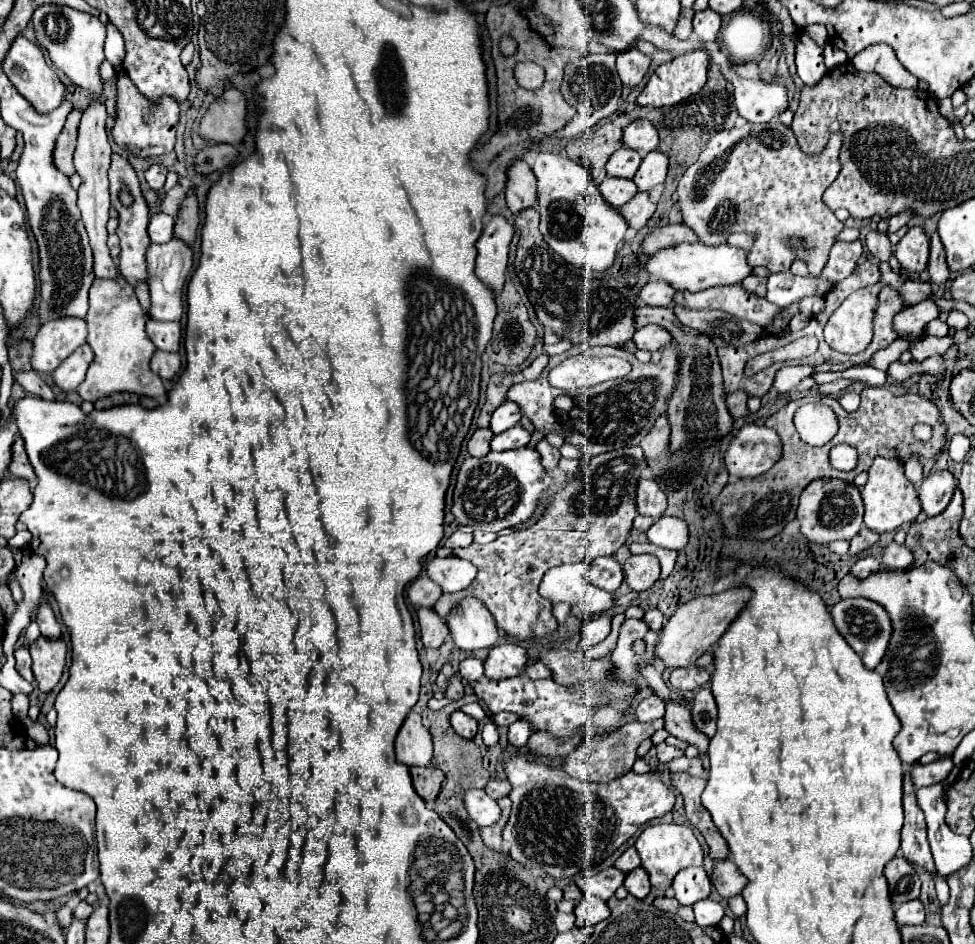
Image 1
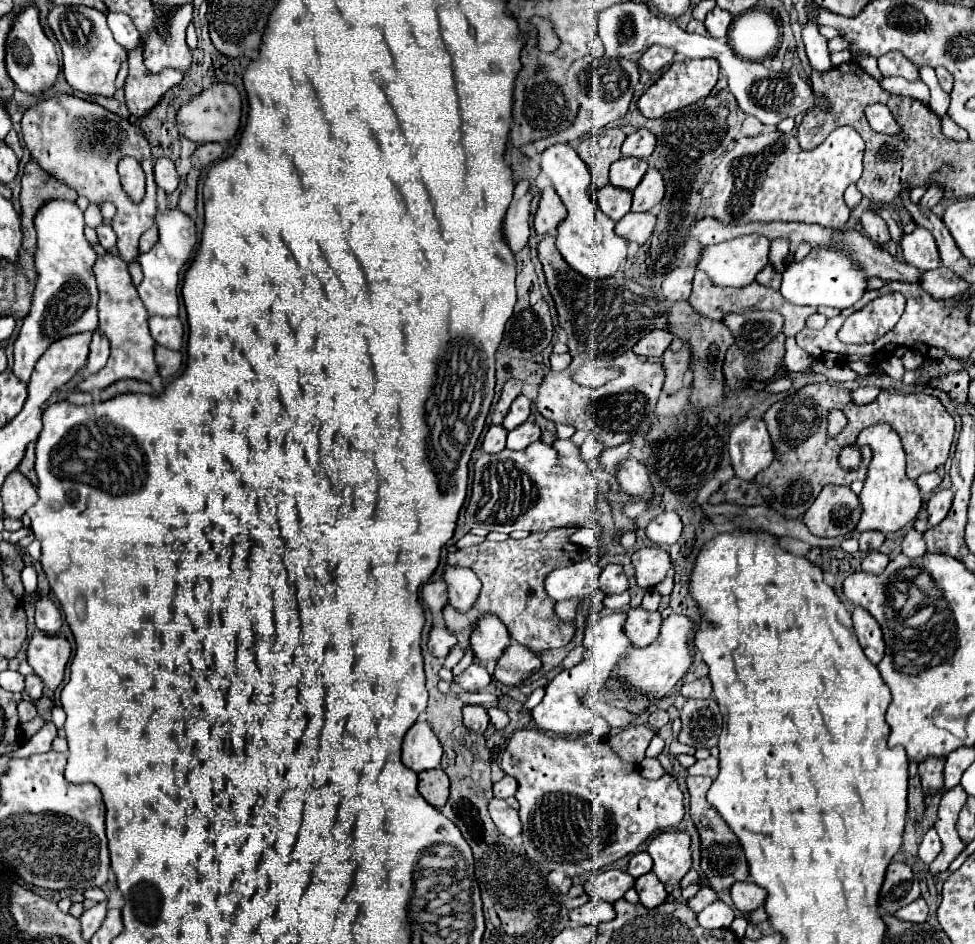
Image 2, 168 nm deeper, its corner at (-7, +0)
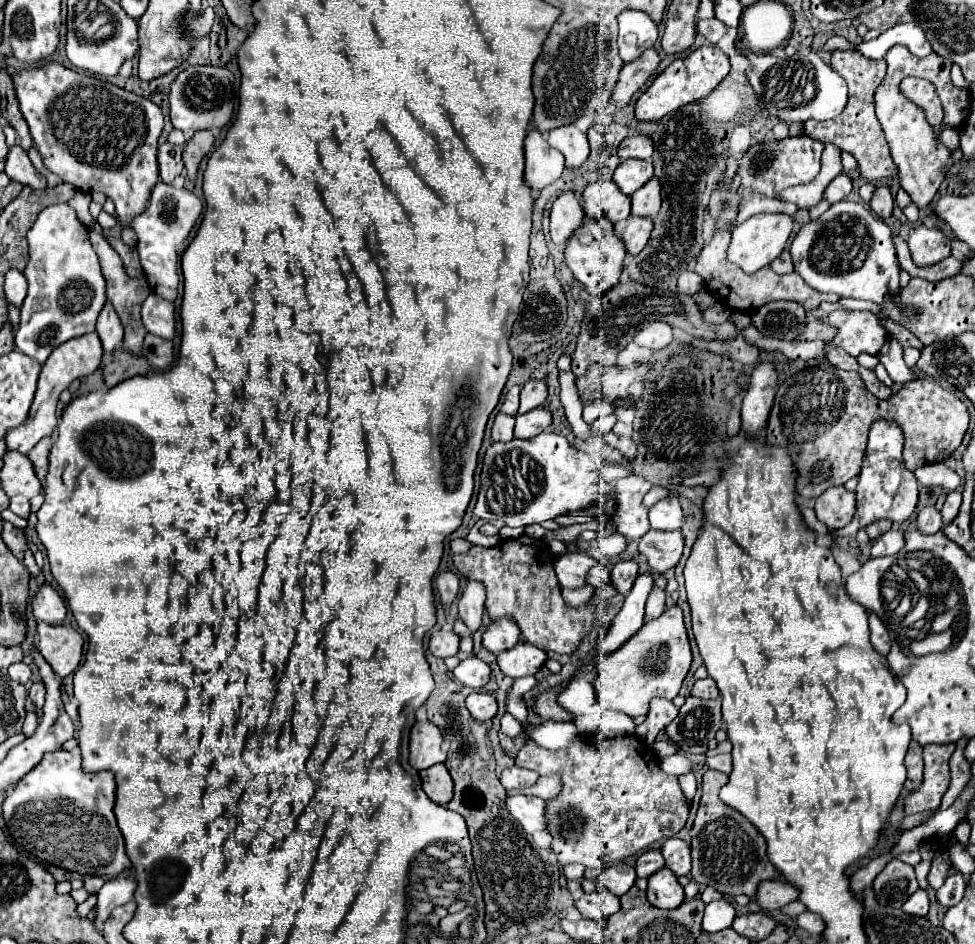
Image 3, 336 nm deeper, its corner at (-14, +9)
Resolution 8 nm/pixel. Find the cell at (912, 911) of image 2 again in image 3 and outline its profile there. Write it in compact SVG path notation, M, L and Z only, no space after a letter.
M918 890L916 894L912 894L906 900L906 904L902 906L902 910L906 910L908 914L914 914L914 916L926 916L928 908L930 908L930 900L928 900L926 890Z

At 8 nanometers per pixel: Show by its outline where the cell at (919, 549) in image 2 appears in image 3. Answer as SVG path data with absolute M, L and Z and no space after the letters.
M934 506L924 508L916 518L916 528L924 534L934 534L940 530L940 512Z

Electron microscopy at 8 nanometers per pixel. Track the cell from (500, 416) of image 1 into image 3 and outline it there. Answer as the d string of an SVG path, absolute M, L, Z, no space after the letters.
M530 380L522 386L522 392L520 392L520 408L518 408L518 414L524 414L524 412L530 412L538 406L542 406L546 400L546 384L540 382L540 380Z

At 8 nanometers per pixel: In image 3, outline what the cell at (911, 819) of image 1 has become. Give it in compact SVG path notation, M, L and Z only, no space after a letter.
M910 742L908 754L906 754L906 768L908 768L908 780L906 780L906 790L914 792L922 784L922 772L924 772L924 762L922 762L922 746L918 742Z

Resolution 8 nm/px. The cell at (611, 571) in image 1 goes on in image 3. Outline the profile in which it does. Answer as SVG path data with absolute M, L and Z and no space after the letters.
M628 560L628 562L616 562L614 564L614 570L610 574L610 580L616 586L616 590L626 596L632 590L632 584L636 580L636 574L638 574L636 562L632 562L632 560Z

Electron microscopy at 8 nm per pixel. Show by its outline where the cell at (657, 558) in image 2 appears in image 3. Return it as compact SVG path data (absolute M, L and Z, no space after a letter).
M650 530L640 538L638 550L646 556L652 574L664 574L674 568L682 556L684 536L680 530L674 532L658 532Z

